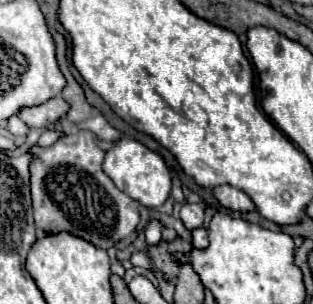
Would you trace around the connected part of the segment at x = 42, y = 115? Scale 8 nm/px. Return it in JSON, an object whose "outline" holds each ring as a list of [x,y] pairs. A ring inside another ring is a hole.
{"outline":[[[56,96],[56,98],[50,98],[48,102],[44,102],[40,106],[26,106],[24,110],[20,110],[18,118],[28,128],[48,128],[66,112],[68,112],[68,104],[60,96]]]}

